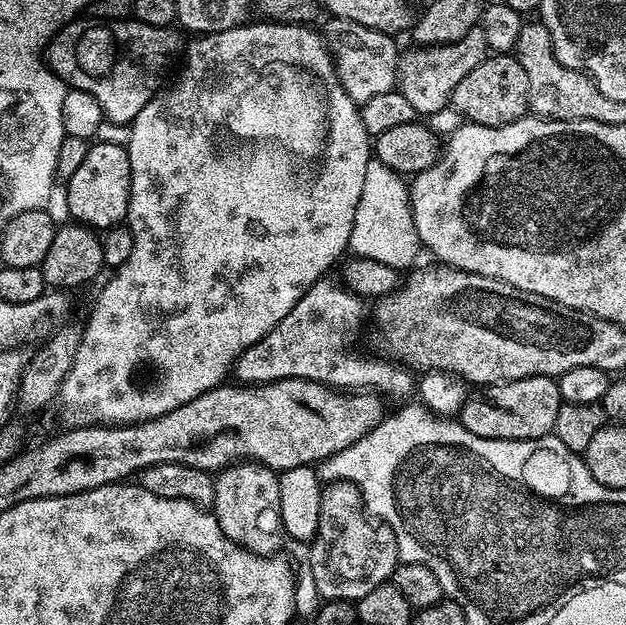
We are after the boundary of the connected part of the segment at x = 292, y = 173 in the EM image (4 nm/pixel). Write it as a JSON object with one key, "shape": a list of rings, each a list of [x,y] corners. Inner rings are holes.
{"shape":[[[253,22],[191,38],[194,40],[186,47],[183,71],[175,77],[174,84],[159,89],[148,105],[140,109],[133,123],[129,124],[130,204],[125,222],[132,233],[132,254],[103,285],[90,311],[86,328],[81,328],[72,369],[68,369],[68,377],[64,377],[62,387],[58,390],[57,402],[62,403],[62,419],[67,428],[95,425],[127,427],[133,423],[152,421],[211,391],[225,380],[222,378],[231,372],[240,353],[244,353],[244,349],[260,341],[260,337],[284,321],[292,305],[304,297],[306,290],[316,280],[323,278],[334,262],[337,264],[347,254],[352,237],[352,221],[356,221],[356,205],[360,205],[360,192],[364,189],[364,172],[368,170],[372,158],[372,136],[364,129],[359,104],[348,97],[338,80],[338,69],[323,36],[319,32],[317,35],[313,26]],[[141,363],[151,363],[158,370],[158,380],[151,387],[137,387],[134,384],[134,370]]]}

